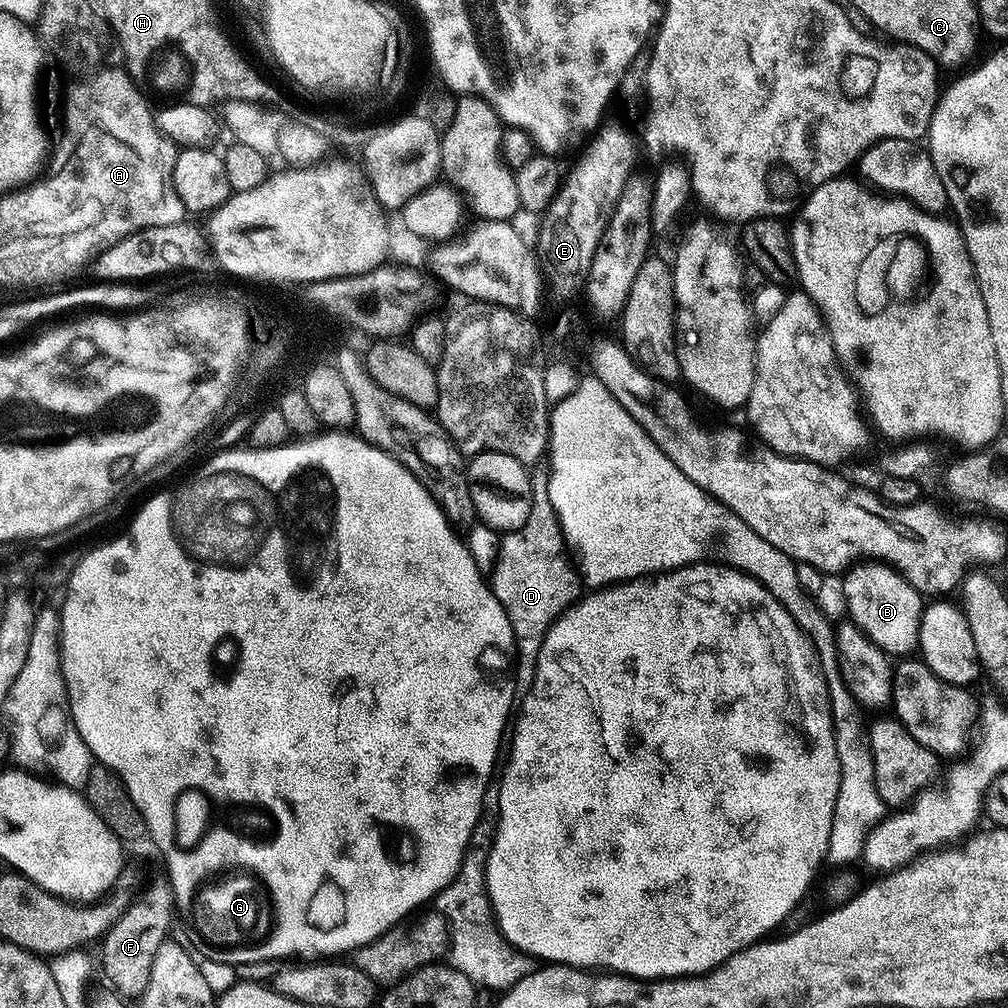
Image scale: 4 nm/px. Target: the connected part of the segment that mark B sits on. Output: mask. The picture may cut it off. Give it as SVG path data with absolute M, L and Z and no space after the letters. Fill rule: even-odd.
M860 562L849 567L843 573L842 579L844 579L844 604L852 615L849 616L851 623L859 626L865 636L870 637L882 651L888 653L889 657L904 658L917 651L920 643L920 615L924 612L926 604L921 593L916 592L914 586L906 582L906 578L902 578L896 569L888 567L887 564Z

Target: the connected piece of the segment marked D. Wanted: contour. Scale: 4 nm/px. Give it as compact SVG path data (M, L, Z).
M537 463L531 469L530 518L526 518L526 522L517 532L507 533L503 537L504 545L501 546L497 556L495 553L490 573L491 587L502 602L502 606L510 618L510 626L516 635L514 688L520 694L527 692L532 684L536 673L536 659L544 641L544 633L569 606L576 603L581 595L580 588L582 589L579 571L574 567L573 561L566 551L564 531L560 528L556 511L550 502L549 475L550 468L547 463Z

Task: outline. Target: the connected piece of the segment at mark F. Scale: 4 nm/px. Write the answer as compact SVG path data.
M164 879L156 880L151 884L152 881L124 911L122 918L118 918L115 926L102 937L104 976L109 980L105 981L124 998L139 998L146 990L151 963L154 962L154 956L160 944L169 935L168 927L172 924L172 916L174 920L174 897L171 883Z

